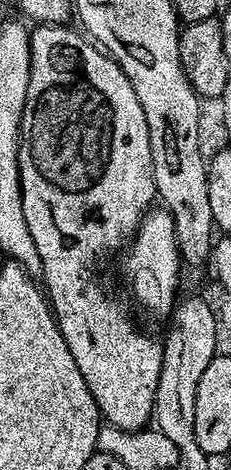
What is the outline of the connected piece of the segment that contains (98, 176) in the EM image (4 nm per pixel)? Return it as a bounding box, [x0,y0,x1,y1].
[18,24,162,430]

